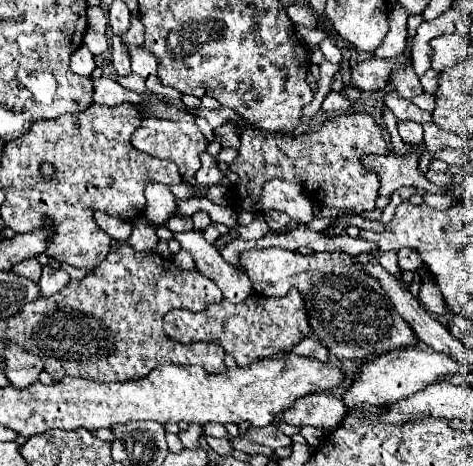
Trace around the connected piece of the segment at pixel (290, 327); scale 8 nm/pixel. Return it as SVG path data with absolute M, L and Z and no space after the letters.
M289 289L285 297L265 297L261 293L251 293L243 303L231 303L227 299L209 305L201 313L187 309L175 309L163 319L165 333L181 343L191 341L213 341L219 343L227 353L231 353L239 367L249 365L255 359L273 357L281 351L291 351L301 339L311 333L305 301L297 289Z

